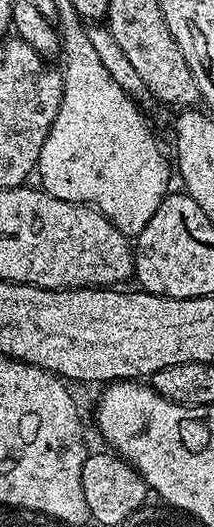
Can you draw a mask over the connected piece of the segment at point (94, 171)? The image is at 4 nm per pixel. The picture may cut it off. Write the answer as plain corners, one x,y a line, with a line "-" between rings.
81,24
70,25
66,29
64,37
64,53
66,49
66,73
64,72
64,96
62,98
62,108
58,111
58,117
52,123
50,128
50,136
44,143
42,148
42,156
38,159
36,166
37,176
42,176
40,182
41,188
47,193
51,193
56,199
64,199
65,201
73,201
80,205
88,205
103,213
110,221
114,222
114,226
119,231
126,234
127,237
137,238
139,233
144,231
144,227
148,223
148,219
152,219
152,215
156,215
156,207
160,207
163,197
168,192
166,184
170,181
170,173
166,170
166,161
162,158
162,153
158,150
158,145
154,142
154,137
150,134
150,129
144,122
138,118
138,113
133,109
131,98
126,96
122,88
115,81
110,80
108,71
104,71
104,63
100,63
100,55
96,55
96,47
92,47
90,42
90,34

